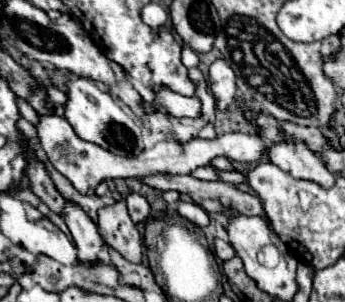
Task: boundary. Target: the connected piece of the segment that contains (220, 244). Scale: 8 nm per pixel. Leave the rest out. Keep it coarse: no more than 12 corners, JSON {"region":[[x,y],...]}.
{"region":[[217,238],[215,254],[221,260],[235,256],[229,242]]}

